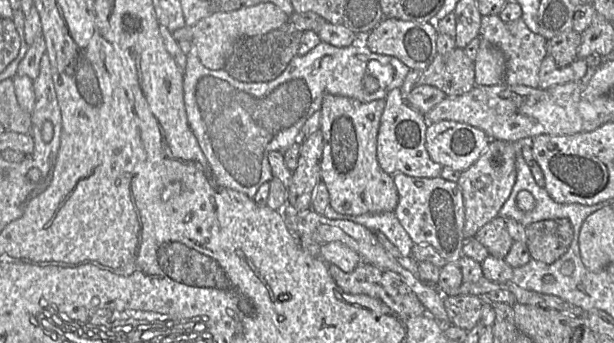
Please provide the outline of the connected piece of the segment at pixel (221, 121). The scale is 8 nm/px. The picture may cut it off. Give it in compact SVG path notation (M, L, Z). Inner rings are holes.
M357 39L348 47L335 47L320 42L306 55L296 55L284 72L276 79L268 82L244 83L231 77L224 69L210 70L201 62L194 44L187 55L186 68L183 72L184 104L188 124L198 140L216 182L225 188L243 193L252 198L261 185L274 177L269 163L271 152L284 152L293 144L301 143L300 132L306 121L320 111L323 97L326 94L345 96L361 102L385 99L393 89L400 89L410 68L399 59L371 52ZM366 75L375 77L379 88L367 93L362 85Z

